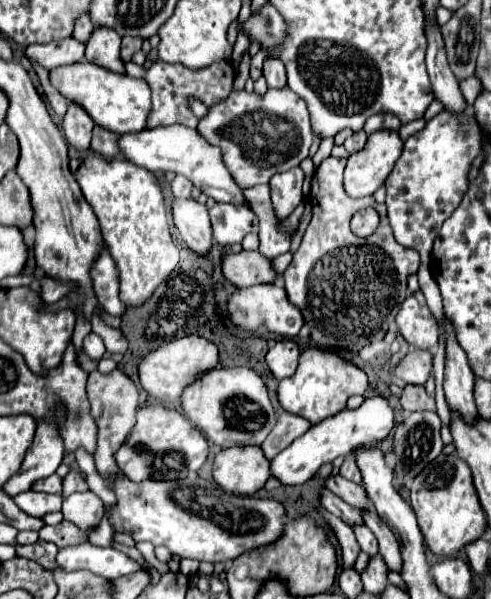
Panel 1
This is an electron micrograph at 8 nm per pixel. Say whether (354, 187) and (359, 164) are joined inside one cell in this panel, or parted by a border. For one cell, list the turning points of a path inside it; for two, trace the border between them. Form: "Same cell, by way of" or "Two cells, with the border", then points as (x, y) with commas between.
Same cell, by way of (358, 174)

